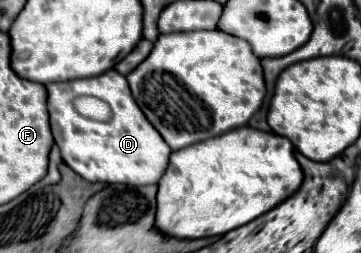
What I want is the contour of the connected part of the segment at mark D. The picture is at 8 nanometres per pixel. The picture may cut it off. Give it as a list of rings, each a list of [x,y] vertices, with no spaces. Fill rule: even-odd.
[[[108,70],[94,78],[68,80],[58,84],[48,84],[48,112],[50,112],[50,128],[54,134],[54,142],[60,148],[62,160],[88,182],[106,182],[106,184],[132,184],[146,186],[158,184],[162,178],[168,158],[172,150],[168,144],[156,134],[150,122],[144,118],[140,108],[136,106],[128,82],[116,70]],[[78,94],[90,94],[108,102],[114,118],[108,122],[98,122],[76,114],[72,106],[72,98]]]

